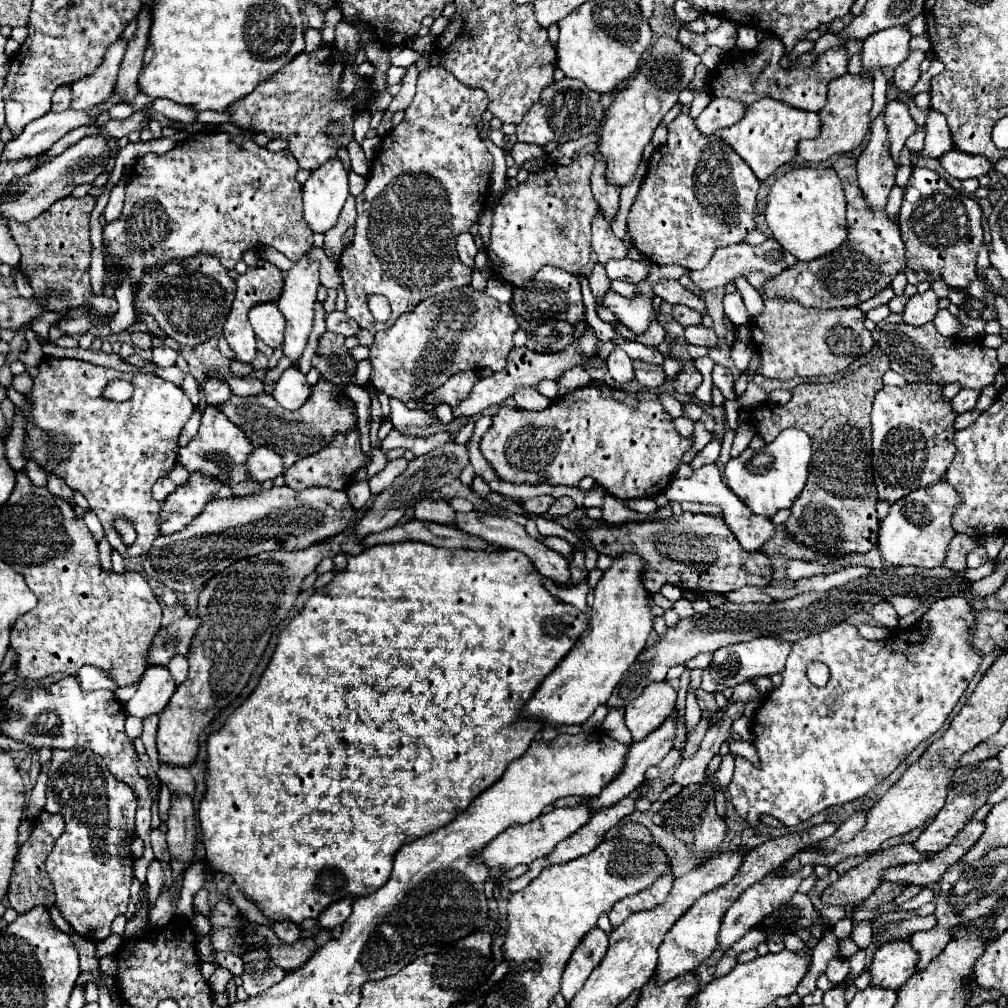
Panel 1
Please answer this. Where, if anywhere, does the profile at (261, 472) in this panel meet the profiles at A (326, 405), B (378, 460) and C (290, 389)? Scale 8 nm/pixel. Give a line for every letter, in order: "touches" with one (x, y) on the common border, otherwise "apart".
A: touches (275, 452)
B: apart
C: apart

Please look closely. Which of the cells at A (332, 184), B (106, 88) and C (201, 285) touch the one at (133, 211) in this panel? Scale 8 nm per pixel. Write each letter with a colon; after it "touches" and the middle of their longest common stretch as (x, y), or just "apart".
A: touches (302, 212)
B: apart
C: touches (183, 260)

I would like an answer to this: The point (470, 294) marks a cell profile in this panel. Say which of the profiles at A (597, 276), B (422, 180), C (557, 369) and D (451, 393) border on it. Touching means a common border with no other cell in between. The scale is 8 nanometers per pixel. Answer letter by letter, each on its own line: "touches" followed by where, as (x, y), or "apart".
A: apart
B: touches (405, 312)
C: touches (506, 361)
D: touches (441, 386)

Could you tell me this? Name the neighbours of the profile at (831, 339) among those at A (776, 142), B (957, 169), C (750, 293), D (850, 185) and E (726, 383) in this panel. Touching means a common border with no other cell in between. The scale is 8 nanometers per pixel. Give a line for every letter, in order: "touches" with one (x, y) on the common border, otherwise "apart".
A: apart
B: apart
C: touches (762, 310)
D: touches (806, 306)
E: apart

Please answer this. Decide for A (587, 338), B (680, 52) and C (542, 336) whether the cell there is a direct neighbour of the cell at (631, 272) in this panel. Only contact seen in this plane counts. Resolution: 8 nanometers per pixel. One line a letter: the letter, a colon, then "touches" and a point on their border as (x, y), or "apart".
A: apart
B: apart
C: apart

